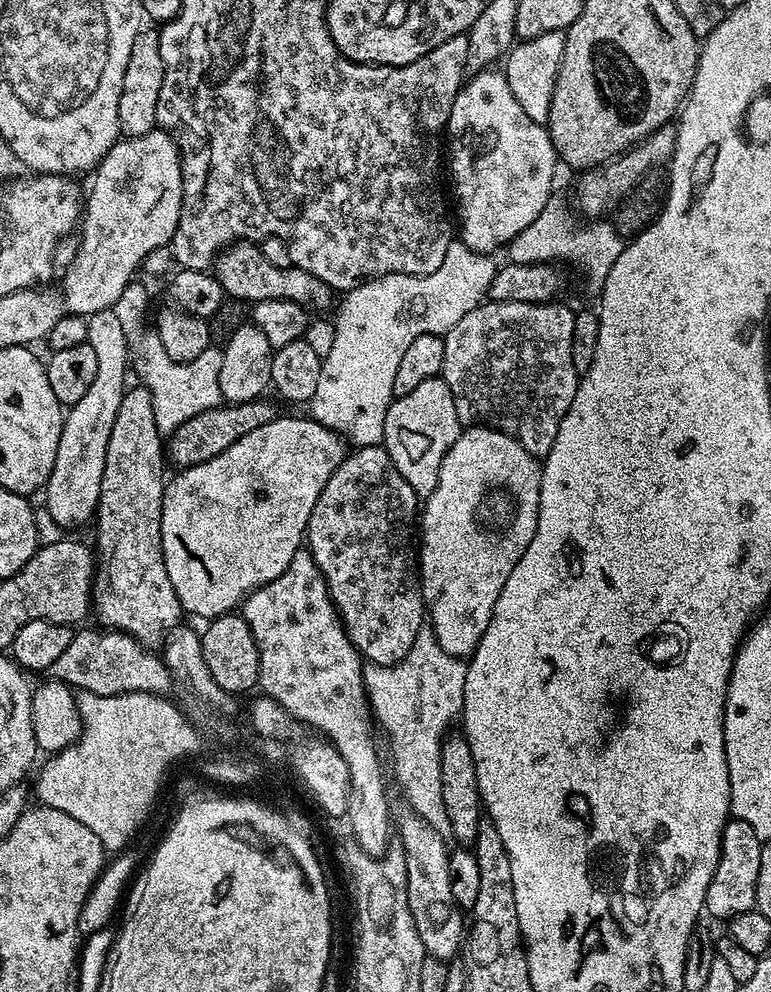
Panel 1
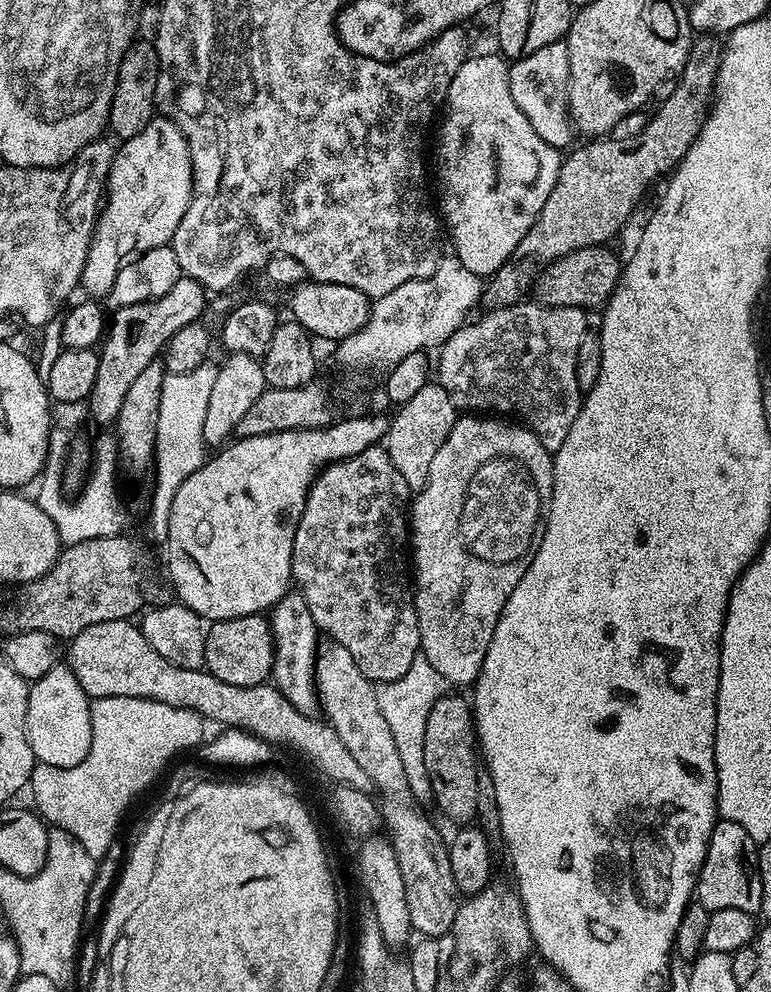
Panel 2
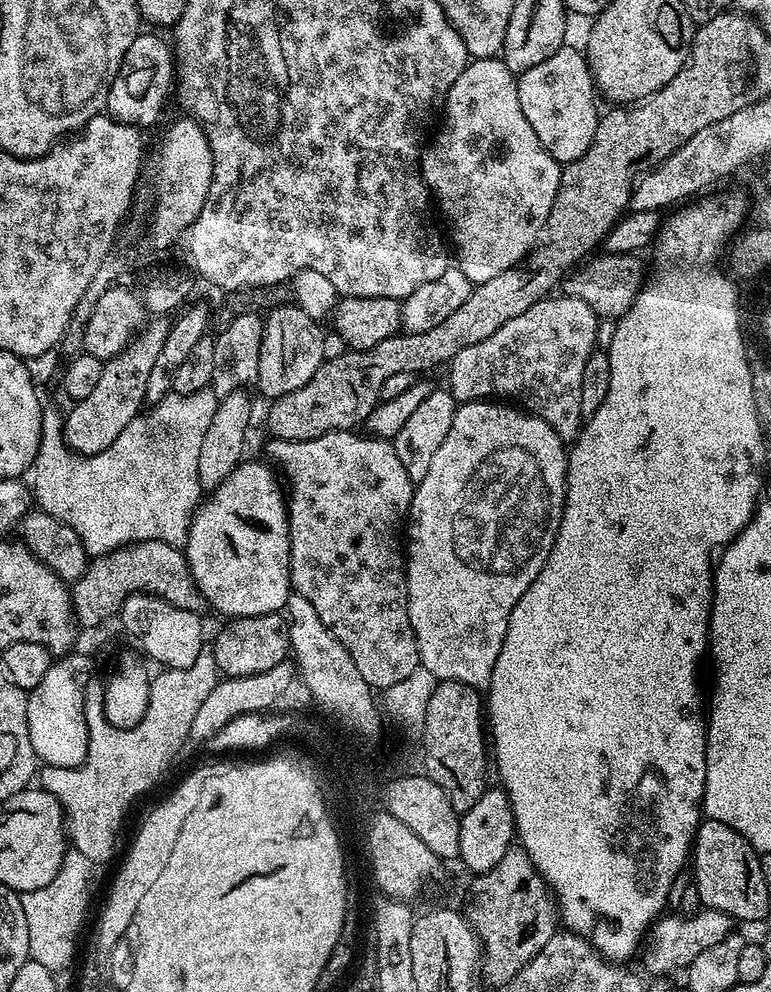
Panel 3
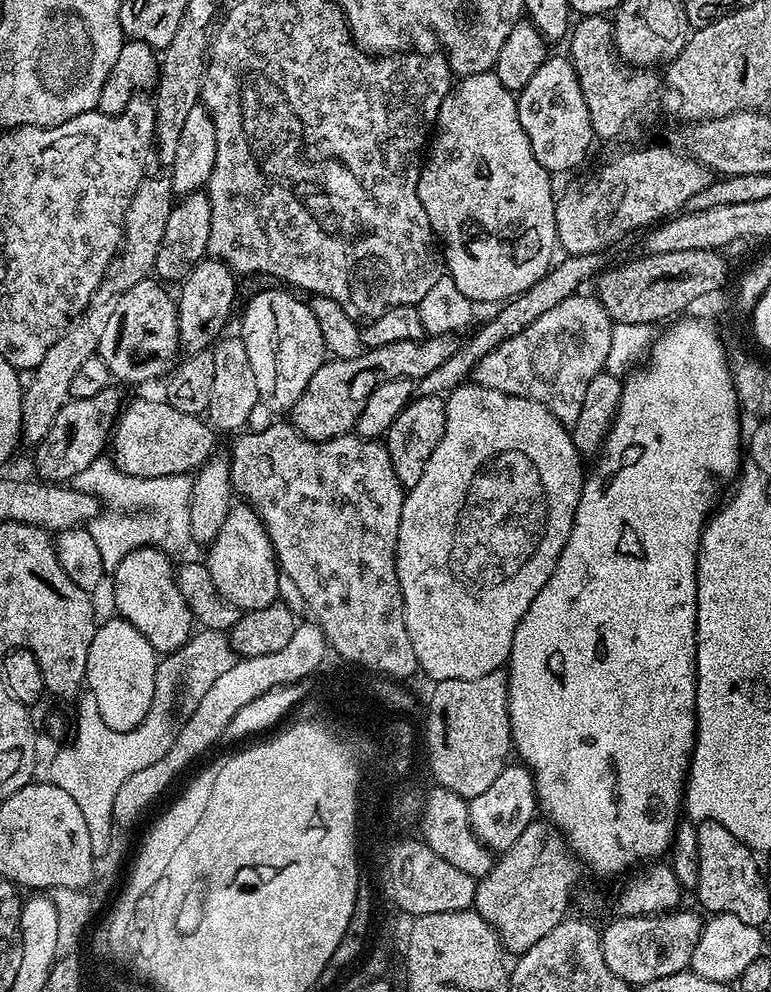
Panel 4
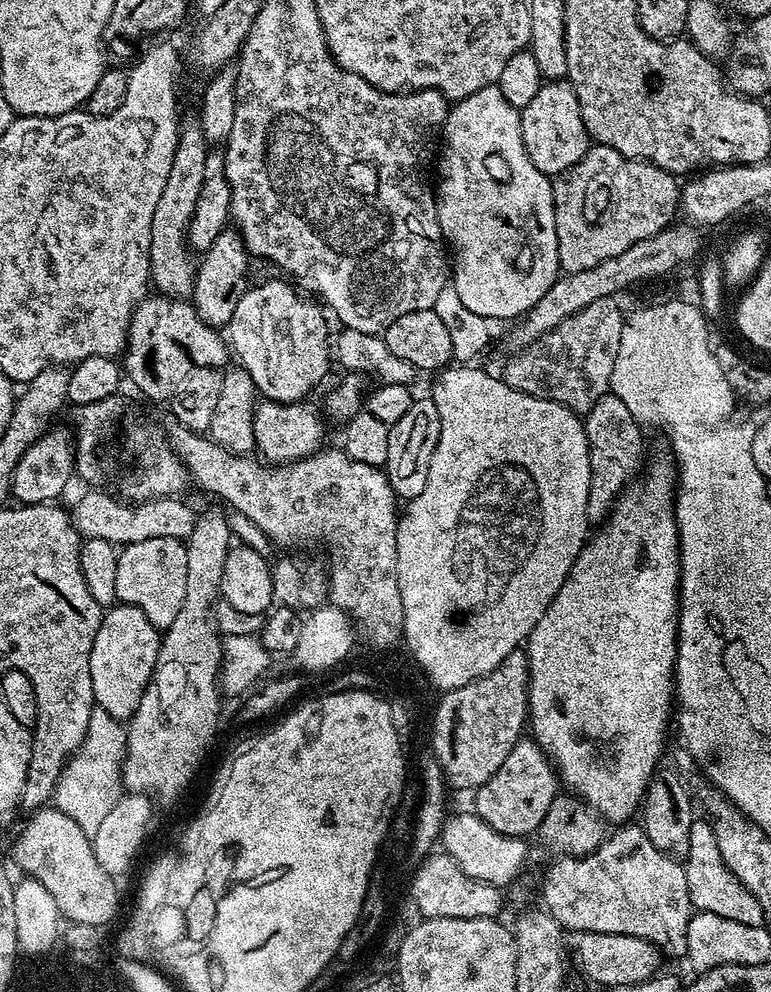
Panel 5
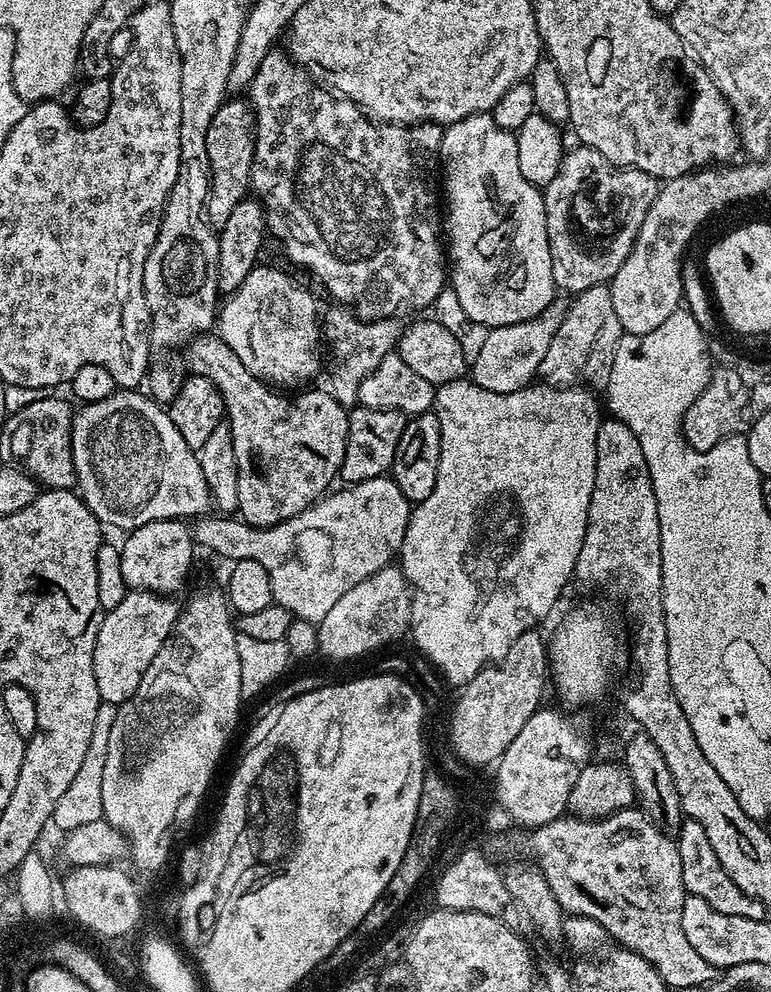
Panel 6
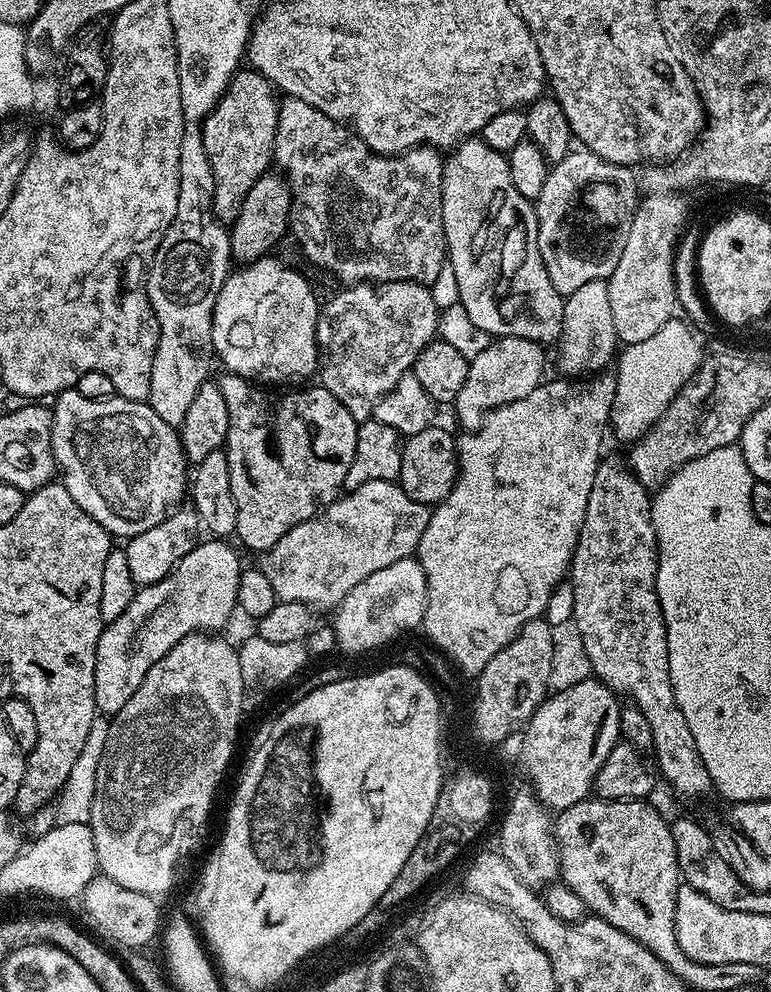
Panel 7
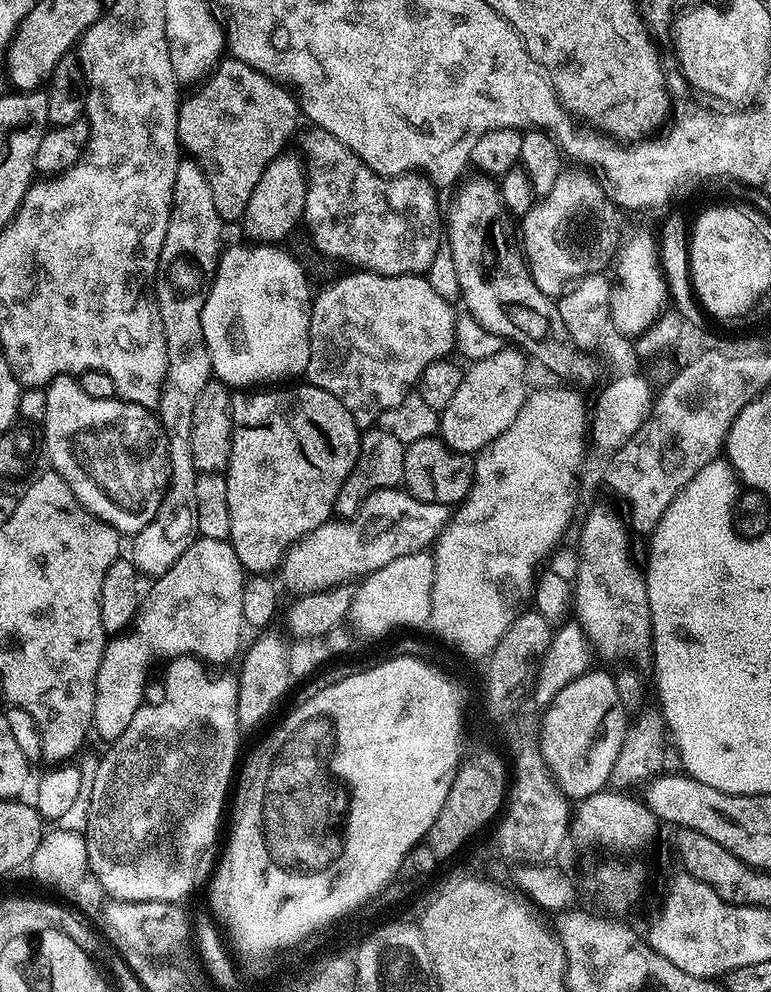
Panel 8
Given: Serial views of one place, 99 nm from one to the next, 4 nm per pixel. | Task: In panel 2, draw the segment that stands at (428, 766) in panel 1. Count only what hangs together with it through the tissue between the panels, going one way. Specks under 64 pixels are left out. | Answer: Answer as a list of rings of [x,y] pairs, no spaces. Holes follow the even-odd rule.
[[[418,658],[402,674],[402,678],[391,680],[389,684],[379,685],[376,689],[379,709],[386,718],[387,725],[390,726],[391,737],[398,746],[399,757],[402,758],[403,769],[406,770],[406,779],[410,790],[413,791],[417,801],[426,802],[432,800],[432,783],[426,770],[426,718],[430,718],[430,710],[434,702],[440,696],[445,695],[446,681],[430,662],[423,658]]]

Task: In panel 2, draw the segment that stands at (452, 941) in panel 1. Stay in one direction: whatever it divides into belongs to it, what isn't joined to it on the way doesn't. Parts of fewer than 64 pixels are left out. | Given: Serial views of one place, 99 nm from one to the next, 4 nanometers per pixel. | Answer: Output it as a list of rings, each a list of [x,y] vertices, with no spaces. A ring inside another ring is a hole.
[[[323,641],[316,655],[316,686],[321,711],[338,732],[346,748],[378,789],[381,819],[388,830],[406,888],[406,904],[413,931],[421,937],[447,935],[460,905],[445,837],[418,808],[391,737],[390,726],[379,709],[377,687],[362,674],[350,652],[336,641]]]

